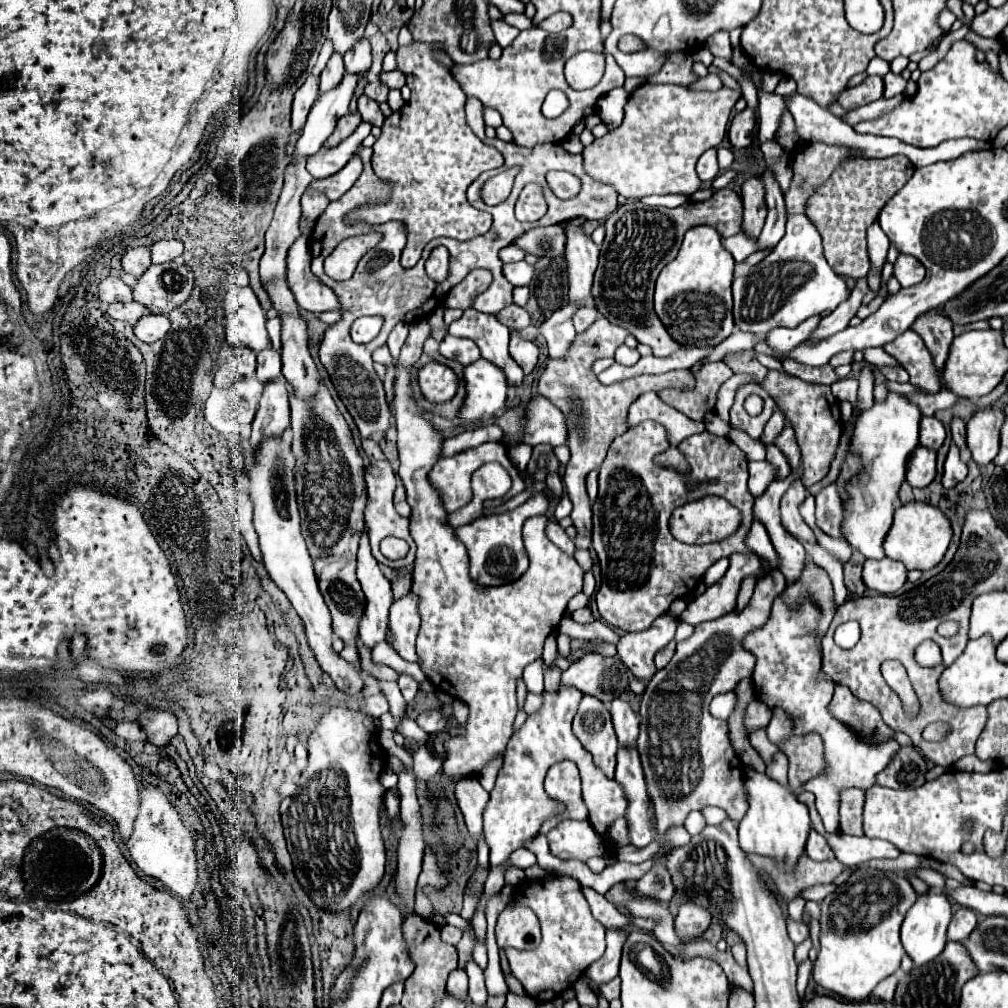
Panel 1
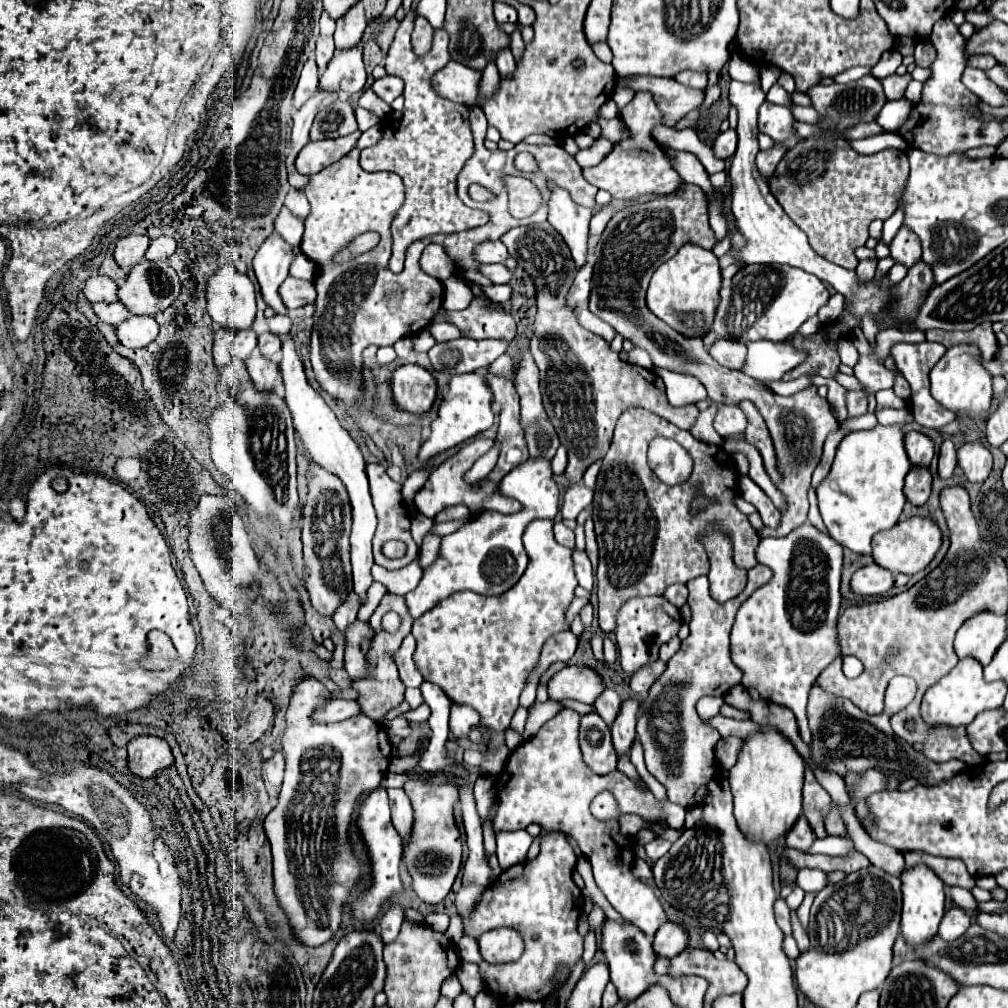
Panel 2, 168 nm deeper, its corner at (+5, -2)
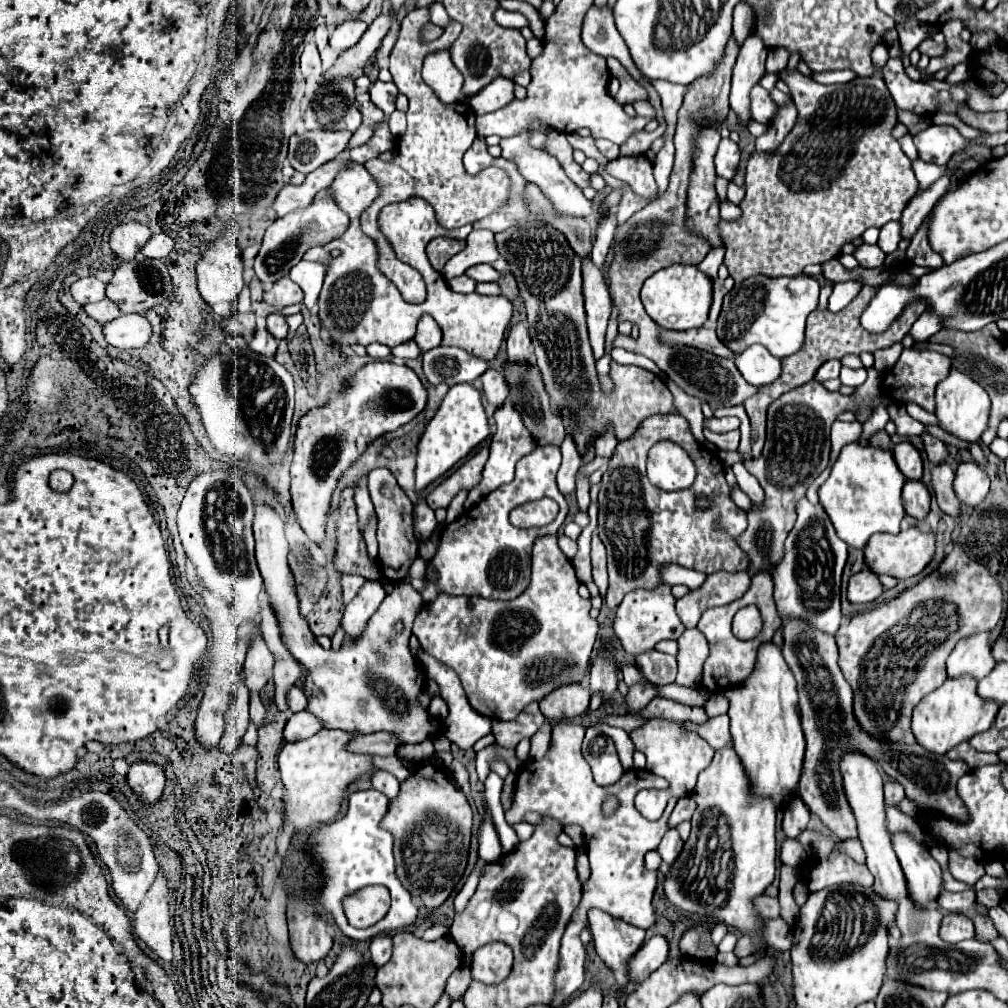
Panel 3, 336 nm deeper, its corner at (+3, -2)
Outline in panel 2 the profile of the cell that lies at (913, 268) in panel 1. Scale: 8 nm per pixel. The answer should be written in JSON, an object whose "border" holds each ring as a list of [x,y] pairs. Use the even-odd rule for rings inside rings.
{"border":[[[905,226],[899,228],[899,232],[893,238],[893,242],[889,244],[889,248],[891,248],[891,258],[897,264],[903,264],[905,268],[911,268],[913,264],[917,264],[921,260],[921,242]]]}

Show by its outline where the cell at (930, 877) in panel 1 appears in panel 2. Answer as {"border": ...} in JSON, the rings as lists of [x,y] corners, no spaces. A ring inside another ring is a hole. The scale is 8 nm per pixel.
{"border":[[[949,888],[949,894],[953,898],[953,902],[963,908],[963,910],[975,910],[975,898],[969,890],[963,890],[963,888]]]}

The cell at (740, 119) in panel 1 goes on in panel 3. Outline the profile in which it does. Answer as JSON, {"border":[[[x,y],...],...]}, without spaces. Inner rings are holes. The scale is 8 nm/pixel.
{"border":[[[731,138],[721,140],[715,156],[715,166],[717,166],[717,176],[725,180],[733,180],[739,166],[739,148]]]}

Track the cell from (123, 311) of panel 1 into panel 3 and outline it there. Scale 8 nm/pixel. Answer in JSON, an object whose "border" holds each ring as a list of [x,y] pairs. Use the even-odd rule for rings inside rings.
{"border":[[[103,298],[103,300],[95,302],[95,304],[85,304],[83,310],[87,312],[87,316],[95,318],[101,324],[107,324],[109,320],[113,320],[113,318],[117,318],[121,314],[119,306],[115,302],[111,302],[111,300],[107,300],[107,298]]]}

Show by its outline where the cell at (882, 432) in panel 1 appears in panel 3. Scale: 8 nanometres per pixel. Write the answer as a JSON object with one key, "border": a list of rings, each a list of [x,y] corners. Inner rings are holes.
{"border":[[[857,442],[843,446],[831,476],[819,488],[819,502],[829,514],[837,536],[853,548],[863,548],[875,532],[897,534],[905,516],[901,504],[901,488],[905,476],[899,472],[889,450],[859,446]]]}

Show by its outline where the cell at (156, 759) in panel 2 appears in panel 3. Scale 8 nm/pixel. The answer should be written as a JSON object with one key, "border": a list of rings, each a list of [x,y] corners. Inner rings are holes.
{"border":[[[139,762],[139,764],[131,764],[129,774],[127,774],[127,784],[143,804],[151,806],[163,794],[165,776],[159,766]]]}

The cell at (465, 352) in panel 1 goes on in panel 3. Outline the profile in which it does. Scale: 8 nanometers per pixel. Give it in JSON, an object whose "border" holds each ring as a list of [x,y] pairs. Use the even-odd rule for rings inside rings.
{"border":[[[437,346],[423,354],[423,374],[429,384],[437,386],[441,382],[455,384],[471,384],[487,370],[487,362],[463,352],[461,348]]]}

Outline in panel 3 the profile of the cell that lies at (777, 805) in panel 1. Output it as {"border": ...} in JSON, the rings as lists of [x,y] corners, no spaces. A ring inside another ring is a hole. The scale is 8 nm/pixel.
{"border":[[[773,642],[761,644],[751,676],[747,676],[747,680],[741,684],[725,690],[723,696],[729,700],[731,736],[735,750],[741,756],[747,776],[753,784],[753,792],[757,796],[771,796],[777,806],[781,806],[791,798],[791,792],[797,790],[805,752],[805,738],[797,710],[795,678],[781,654],[781,648]]]}

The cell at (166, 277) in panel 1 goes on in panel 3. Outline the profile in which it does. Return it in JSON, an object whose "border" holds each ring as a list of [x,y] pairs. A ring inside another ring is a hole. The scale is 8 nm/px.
{"border":[[[145,258],[145,260],[135,260],[135,262],[121,262],[113,270],[113,278],[107,284],[107,298],[113,300],[121,312],[137,312],[143,314],[149,308],[159,306],[163,300],[171,296],[171,276],[167,272],[167,266],[161,260]]]}

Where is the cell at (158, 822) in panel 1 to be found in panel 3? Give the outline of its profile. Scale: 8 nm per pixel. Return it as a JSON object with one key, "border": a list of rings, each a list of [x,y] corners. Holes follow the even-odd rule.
{"border":[[[159,872],[155,884],[149,888],[139,912],[133,916],[133,934],[143,940],[159,960],[171,962],[171,914],[169,914],[169,890],[167,880]]]}

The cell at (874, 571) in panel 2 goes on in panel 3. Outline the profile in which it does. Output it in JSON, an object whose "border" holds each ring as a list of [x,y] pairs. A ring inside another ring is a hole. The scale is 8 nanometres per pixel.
{"border":[[[861,570],[849,578],[849,588],[847,588],[847,600],[851,604],[865,604],[873,602],[879,598],[883,592],[883,586],[877,576],[873,576],[871,570]]]}

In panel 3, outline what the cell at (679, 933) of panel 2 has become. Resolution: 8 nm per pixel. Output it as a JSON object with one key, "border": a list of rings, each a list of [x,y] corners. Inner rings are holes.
{"border":[[[653,936],[647,944],[641,946],[641,950],[631,958],[627,972],[631,982],[643,982],[649,978],[651,972],[655,972],[669,956],[669,944],[663,936]]]}

